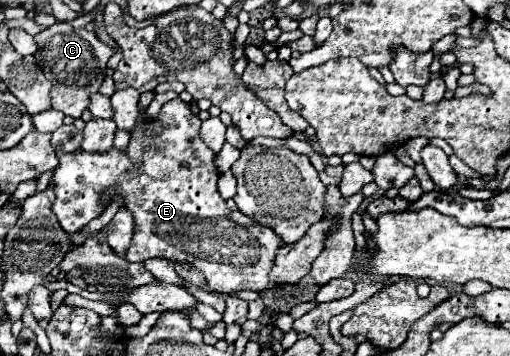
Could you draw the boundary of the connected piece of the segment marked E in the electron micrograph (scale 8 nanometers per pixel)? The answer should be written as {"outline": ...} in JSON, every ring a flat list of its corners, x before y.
{"outline":[[175,98,163,104,155,120,147,120,145,108,139,108,139,116,129,132,131,140,125,152,117,148,111,148,109,152,85,152,85,150,75,150,69,154,57,152,59,166,53,170,55,182,53,214,57,216,61,228,67,234,79,232,93,218,103,214,107,204,101,202,101,196,105,190,113,190,113,184,117,184,115,194,123,198,123,206,133,214,135,220,133,238,129,248,125,250,125,260,145,262,149,258,167,258,171,262,189,262,191,266,199,268,205,274,211,290,219,294,231,294,237,290,261,292,273,288,269,272,273,268,275,254,283,242,279,236,275,236,271,228,259,226,247,216,237,218,239,212,235,214,227,208,225,200,217,190,219,170,213,162,215,154,199,138,199,128,201,120,189,110,189,104,185,104,181,98]]}

